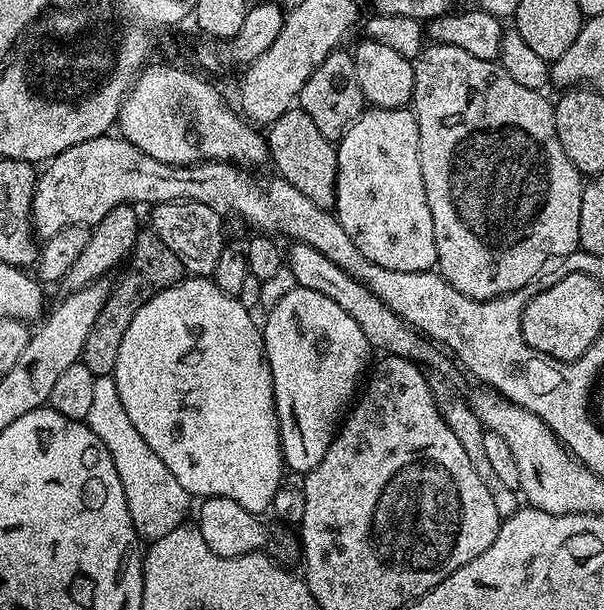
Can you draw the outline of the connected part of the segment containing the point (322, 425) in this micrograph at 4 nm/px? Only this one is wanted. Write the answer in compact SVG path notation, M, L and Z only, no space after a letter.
M296 286L269 308L266 315L267 324L264 322L261 327L263 348L267 351L267 360L273 373L275 412L279 422L283 462L290 470L292 467L295 471L306 473L318 465L321 457L325 457L329 445L335 439L336 431L341 426L345 412L352 406L360 390L361 380L368 370L369 346L364 333L353 318L349 317L336 302L325 297L324 293L314 292L313 289Z

